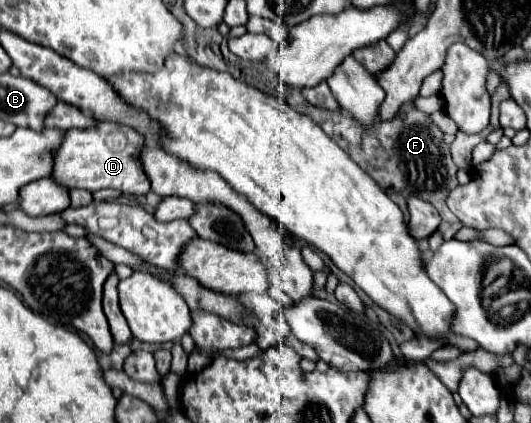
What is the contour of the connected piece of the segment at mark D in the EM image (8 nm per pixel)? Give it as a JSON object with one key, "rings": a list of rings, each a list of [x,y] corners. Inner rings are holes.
{"rings":[[[95,119],[91,129],[71,129],[65,133],[63,145],[55,155],[55,169],[51,177],[67,189],[87,189],[93,193],[111,187],[121,193],[145,195],[151,189],[151,181],[141,163],[143,147],[147,147],[147,141],[135,133],[135,129],[113,121]],[[113,135],[121,135],[121,145],[109,143],[109,137],[113,141]]]}

